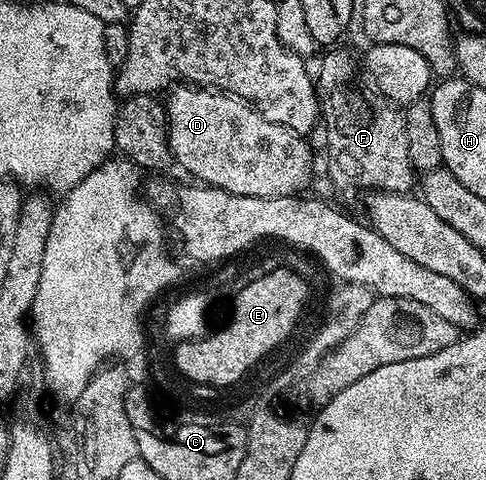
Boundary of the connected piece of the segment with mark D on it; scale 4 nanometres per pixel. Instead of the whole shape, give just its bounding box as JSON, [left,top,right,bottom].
[164,83,310,197]

